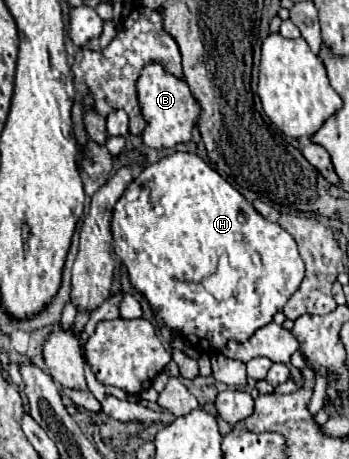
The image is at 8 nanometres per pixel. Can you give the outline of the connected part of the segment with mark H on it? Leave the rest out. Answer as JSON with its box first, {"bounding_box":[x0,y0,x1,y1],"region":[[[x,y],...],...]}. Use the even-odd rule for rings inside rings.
{"bounding_box":[112,152,304,354],"region":[[[176,152],[146,166],[140,176],[128,184],[126,192],[114,206],[112,236],[114,252],[128,268],[132,286],[146,296],[164,324],[188,340],[188,346],[200,354],[210,352],[210,348],[226,346],[232,338],[238,342],[248,340],[258,328],[272,322],[272,316],[284,308],[304,278],[304,262],[294,238],[278,224],[262,218],[254,206],[216,170],[196,154],[188,152]],[[128,190],[138,190],[138,196],[134,198]],[[222,254],[228,254],[230,264],[244,272],[228,300],[214,298],[204,286],[204,280],[216,272],[218,258]]]}

